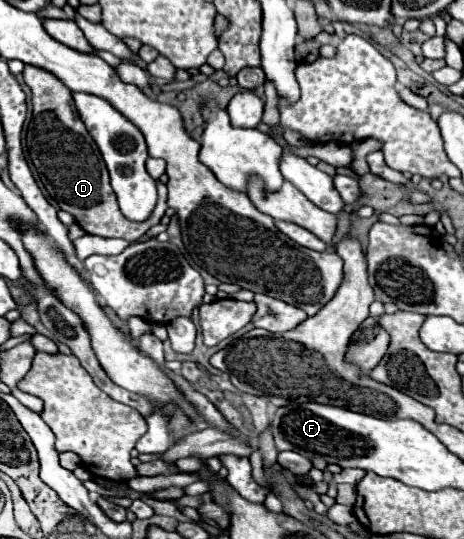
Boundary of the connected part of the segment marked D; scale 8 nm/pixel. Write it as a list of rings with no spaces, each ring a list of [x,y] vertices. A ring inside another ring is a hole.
[[[34,65],[24,67],[24,81],[32,89],[32,109],[34,109],[34,139],[28,145],[30,159],[50,193],[58,209],[64,209],[76,217],[76,223],[90,235],[100,237],[122,237],[134,241],[142,237],[148,229],[158,224],[168,209],[168,190],[165,184],[156,180],[157,203],[148,221],[128,221],[110,197],[110,177],[102,155],[90,137],[84,121],[72,105],[72,91],[52,77],[46,69],[36,69]]]

